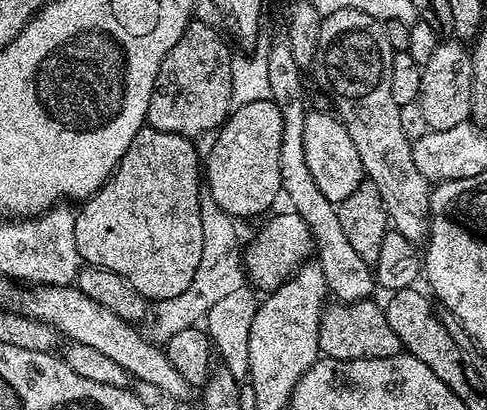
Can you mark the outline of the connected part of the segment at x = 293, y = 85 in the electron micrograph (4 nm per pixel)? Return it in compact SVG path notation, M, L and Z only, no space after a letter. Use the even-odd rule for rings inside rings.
M280 32L268 49L268 78L270 98L278 105L284 120L284 140L280 144L280 176L282 194L291 202L293 213L299 214L308 224L314 236L314 250L318 254L320 276L326 282L327 291L340 302L360 302L371 297L376 290L376 274L371 263L360 260L359 254L352 249L348 236L340 224L340 216L335 203L327 200L324 192L316 188L312 172L308 172L308 160L304 156L304 120L308 113L306 98L302 95L302 76L304 70L297 66L292 50L289 48L289 36Z

